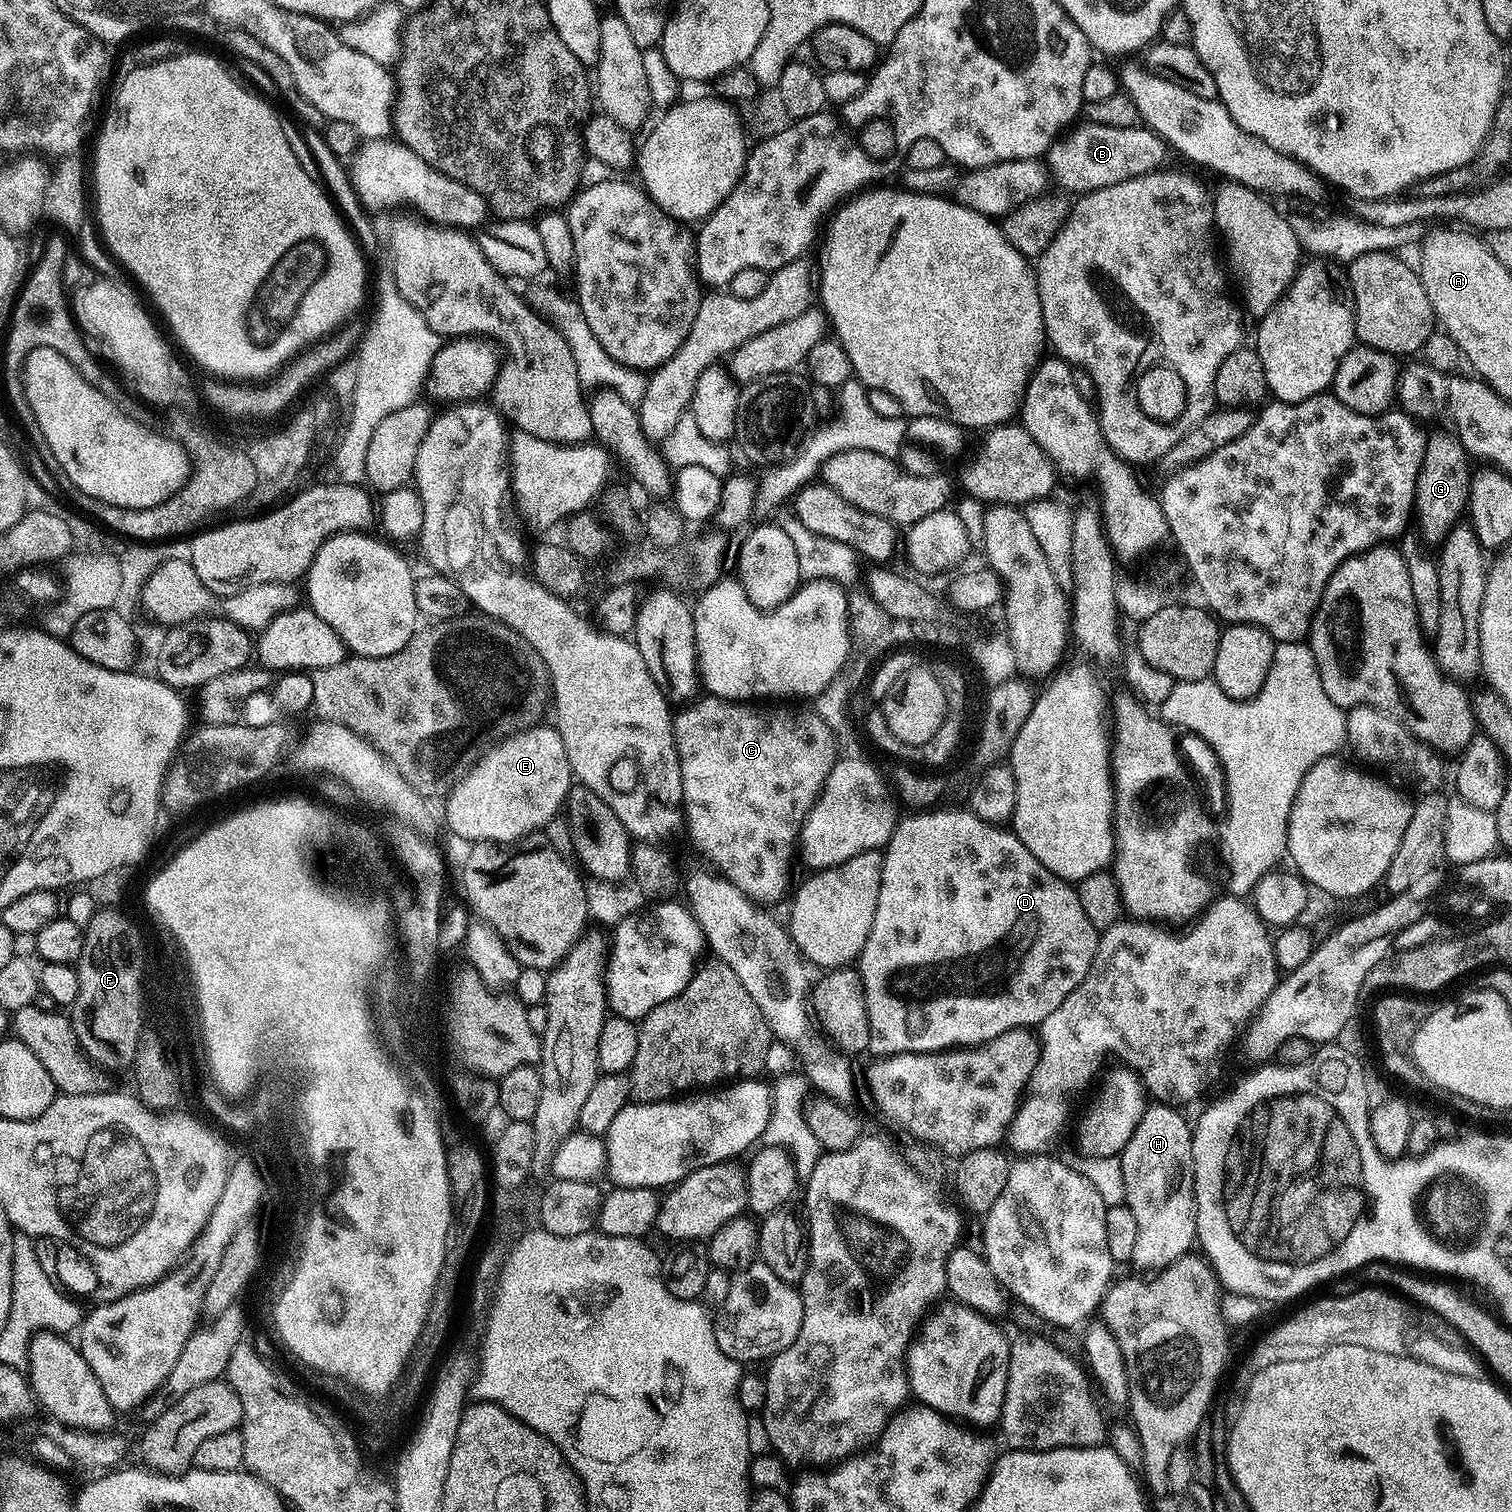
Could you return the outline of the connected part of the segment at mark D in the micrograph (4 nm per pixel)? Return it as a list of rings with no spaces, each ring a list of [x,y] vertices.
[[[920,810],[897,819],[891,838],[884,845],[882,862],[882,882],[878,890],[878,910],[874,910],[874,926],[866,938],[858,957],[858,971],[865,992],[865,1002],[869,1010],[870,1042],[868,1052],[876,1058],[903,1056],[918,1052],[943,1052],[949,1048],[985,1044],[987,1040],[998,1038],[1012,1028],[1031,1029],[1050,1018],[1066,994],[1074,990],[1086,978],[1094,962],[1096,947],[1100,944],[1100,932],[1086,918],[1082,902],[1078,902],[1075,887],[1069,881],[1058,878],[1017,838],[1016,833],[1004,826],[986,823],[971,810],[964,812],[936,812],[940,810]]]

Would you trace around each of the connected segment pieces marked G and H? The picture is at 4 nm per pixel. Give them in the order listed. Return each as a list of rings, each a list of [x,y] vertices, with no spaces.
[[[1436,432],[1428,436],[1426,450],[1415,482],[1415,502],[1413,504],[1414,524],[1428,542],[1439,543],[1449,530],[1459,523],[1459,516],[1465,511],[1472,465],[1459,437],[1453,433]]]
[[[1159,1102],[1145,1107],[1134,1134],[1130,1134],[1130,1142],[1126,1142],[1123,1152],[1119,1155],[1122,1162],[1122,1178],[1126,1178],[1124,1204],[1134,1214],[1138,1224],[1138,1238],[1135,1239],[1131,1263],[1137,1264],[1140,1268],[1161,1270],[1168,1264],[1173,1264],[1178,1258],[1189,1255],[1198,1240],[1196,1234],[1196,1179],[1192,1162],[1194,1132],[1190,1124],[1184,1121],[1184,1116],[1180,1112],[1183,1111],[1179,1107]]]

